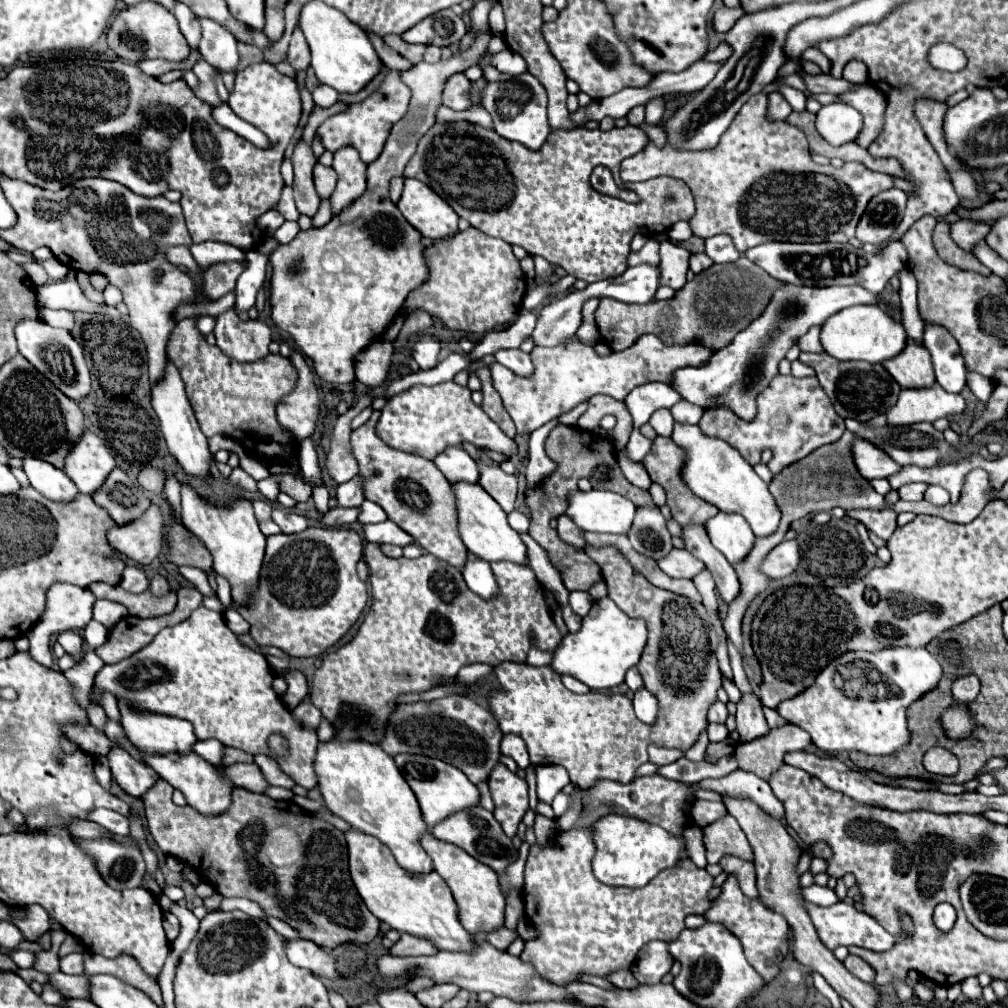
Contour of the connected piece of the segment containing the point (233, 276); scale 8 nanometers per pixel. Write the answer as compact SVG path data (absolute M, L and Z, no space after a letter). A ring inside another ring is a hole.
M248 260L244 262L224 262L224 264L214 264L206 274L204 274L204 284L202 292L210 296L212 300L222 298L224 294L232 292L236 288L238 276L248 268Z

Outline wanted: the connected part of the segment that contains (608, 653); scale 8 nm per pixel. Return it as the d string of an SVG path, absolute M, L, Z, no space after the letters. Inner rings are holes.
M606 596L592 604L590 612L584 616L580 632L562 638L562 642L554 652L552 668L556 668L558 674L570 674L582 680L592 690L614 688L624 682L626 670L638 664L644 644L646 644L646 622L628 618Z

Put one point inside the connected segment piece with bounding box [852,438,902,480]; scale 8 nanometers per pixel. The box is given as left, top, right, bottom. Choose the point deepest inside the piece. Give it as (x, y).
(873, 463)

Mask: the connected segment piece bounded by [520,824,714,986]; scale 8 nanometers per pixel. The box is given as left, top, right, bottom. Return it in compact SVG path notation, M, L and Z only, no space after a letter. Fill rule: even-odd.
M594 824L588 826L574 826L570 830L558 832L550 846L534 844L530 846L526 868L524 868L524 906L530 924L536 926L538 936L524 944L520 960L532 964L536 972L556 986L568 986L572 982L582 982L582 974L608 978L612 972L620 968L630 968L636 960L638 950L658 938L672 942L684 930L684 918L688 914L706 912L712 906L708 898L714 878L704 870L698 868L690 858L682 858L680 864L666 868L660 876L652 878L642 888L612 888L600 884L600 880L592 874L592 856L596 854L594 842Z

